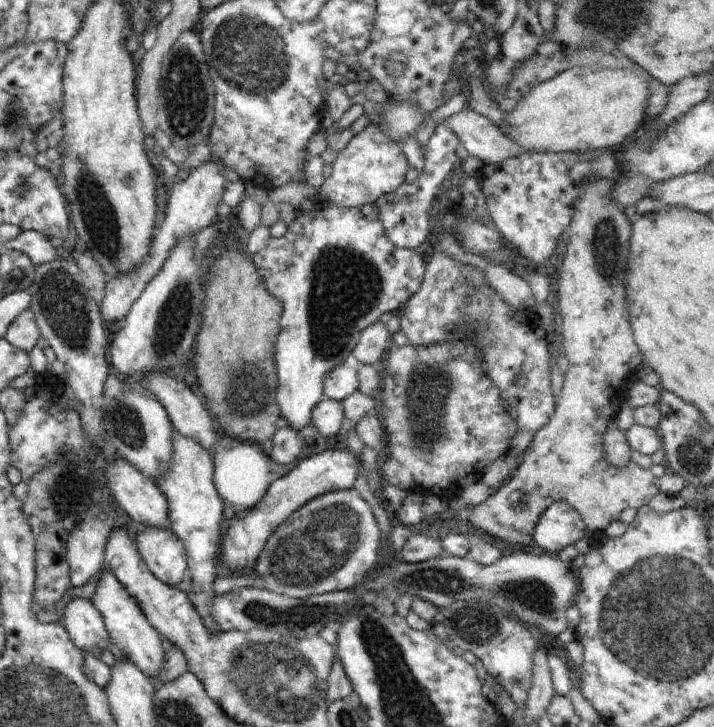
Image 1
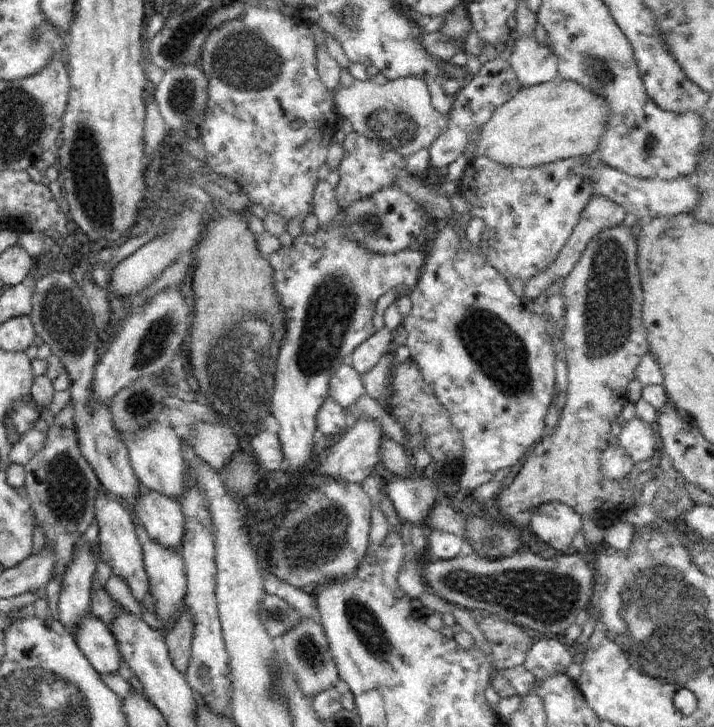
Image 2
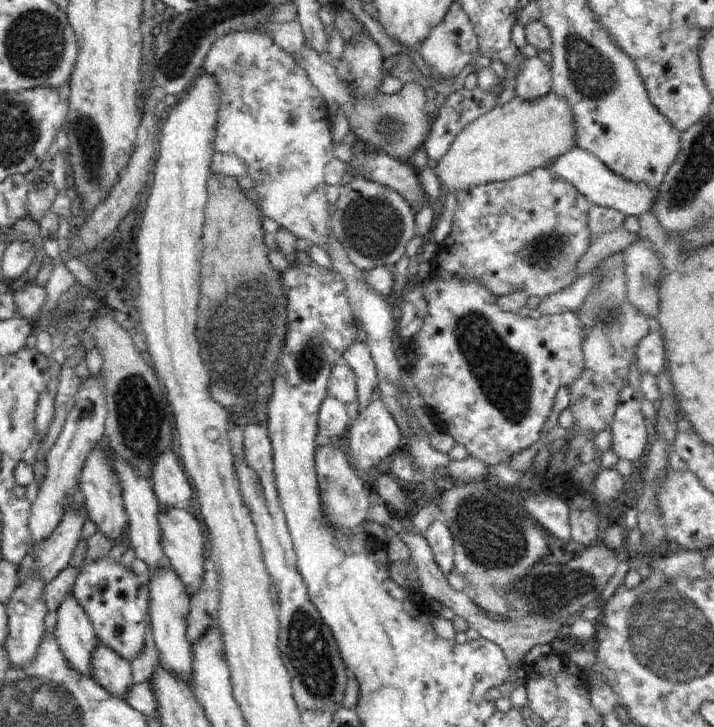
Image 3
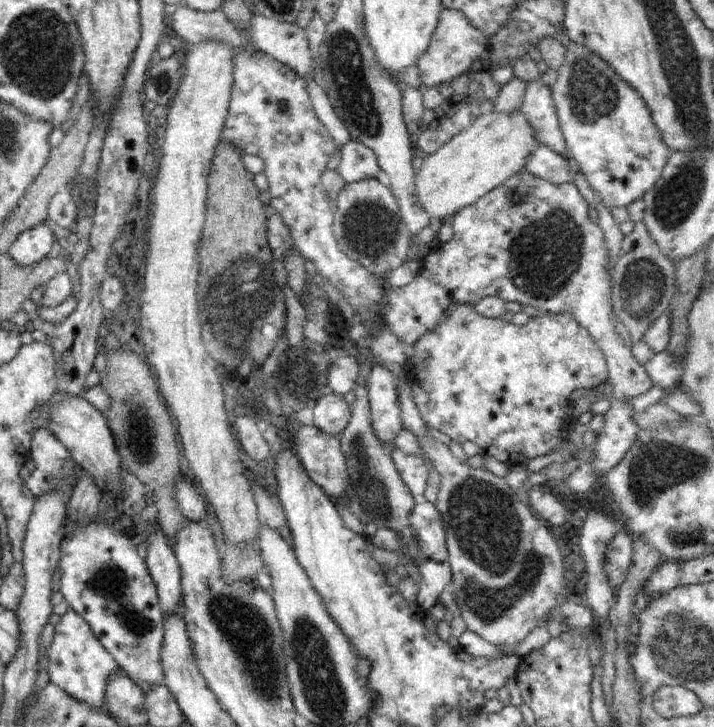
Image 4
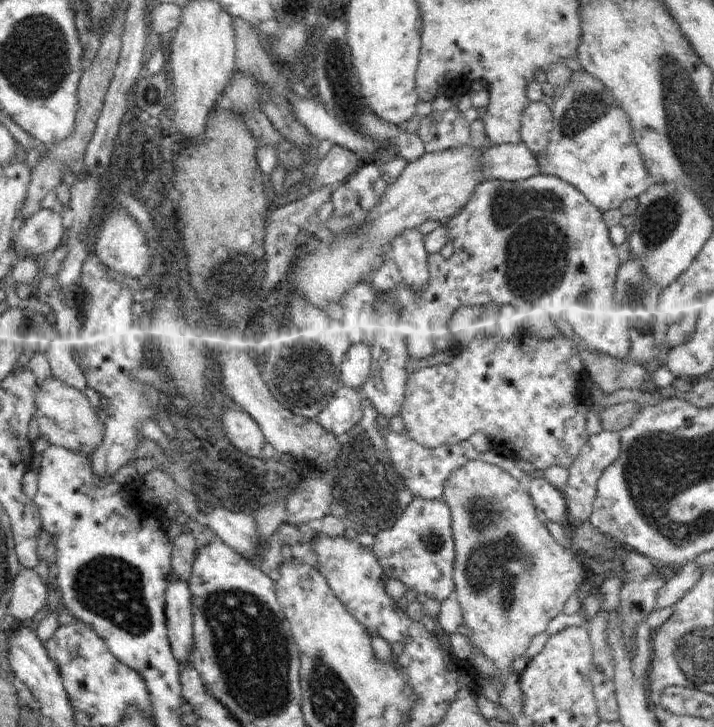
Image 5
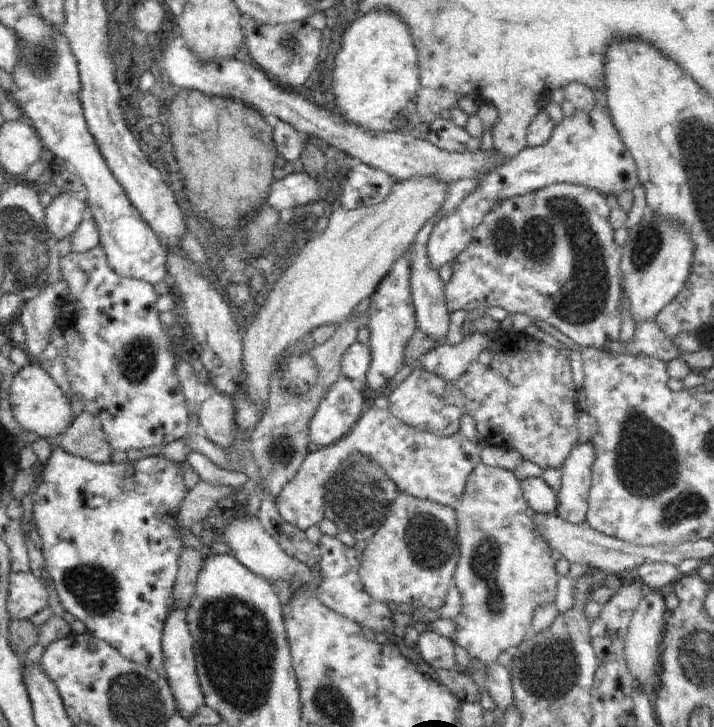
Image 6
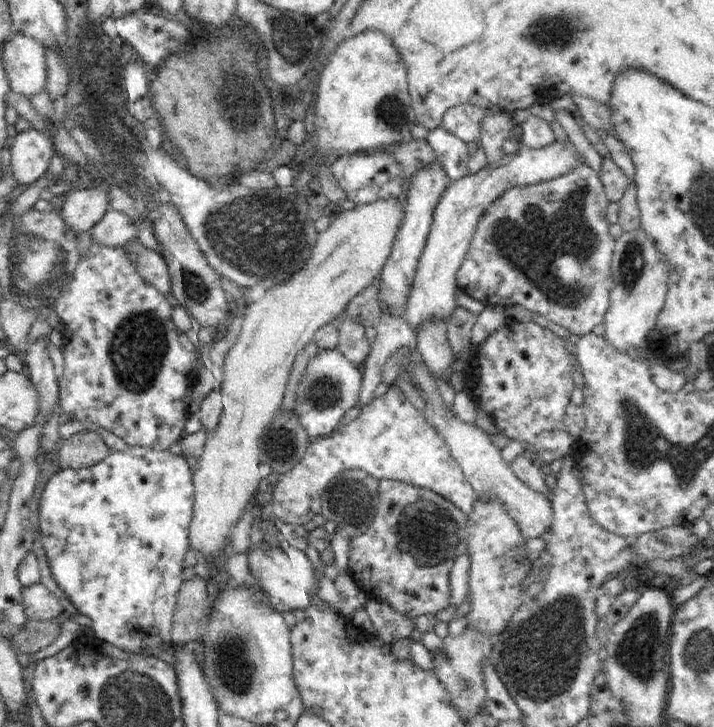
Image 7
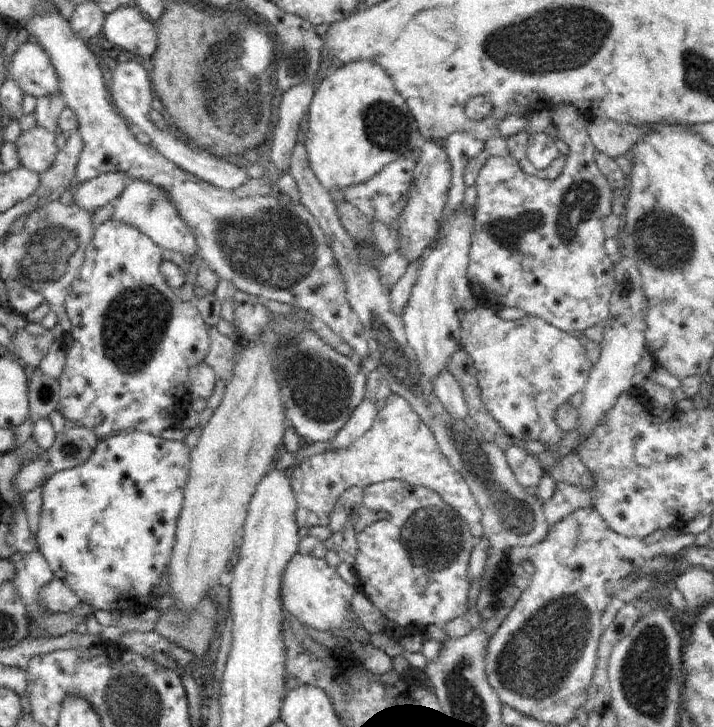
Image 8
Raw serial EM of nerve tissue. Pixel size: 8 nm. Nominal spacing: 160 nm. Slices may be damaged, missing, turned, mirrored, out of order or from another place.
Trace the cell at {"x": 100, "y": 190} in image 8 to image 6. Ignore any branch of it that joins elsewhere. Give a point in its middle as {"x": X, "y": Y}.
{"x": 63, "y": 217}

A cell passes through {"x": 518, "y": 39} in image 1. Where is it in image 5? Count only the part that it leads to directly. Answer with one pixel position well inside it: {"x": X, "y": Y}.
{"x": 536, "y": 122}

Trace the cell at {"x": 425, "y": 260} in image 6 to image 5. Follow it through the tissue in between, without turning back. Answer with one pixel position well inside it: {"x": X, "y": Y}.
{"x": 408, "y": 250}

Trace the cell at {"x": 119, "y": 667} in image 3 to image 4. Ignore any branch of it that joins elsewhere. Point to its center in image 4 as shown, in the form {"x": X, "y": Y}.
{"x": 124, "y": 699}

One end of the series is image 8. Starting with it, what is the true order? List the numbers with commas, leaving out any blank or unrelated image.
8, 7, 6, 5, 4, 3, 2, 1

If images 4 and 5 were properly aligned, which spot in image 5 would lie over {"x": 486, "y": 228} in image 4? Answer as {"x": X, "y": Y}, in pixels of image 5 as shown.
{"x": 481, "y": 228}

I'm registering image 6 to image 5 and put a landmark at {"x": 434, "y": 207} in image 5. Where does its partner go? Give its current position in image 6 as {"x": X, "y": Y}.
{"x": 439, "y": 207}

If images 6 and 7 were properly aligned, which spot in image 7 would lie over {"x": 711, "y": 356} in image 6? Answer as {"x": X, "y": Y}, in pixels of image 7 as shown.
{"x": 709, "y": 349}

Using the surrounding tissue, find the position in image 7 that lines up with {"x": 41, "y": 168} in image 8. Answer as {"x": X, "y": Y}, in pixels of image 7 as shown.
{"x": 43, "y": 175}

